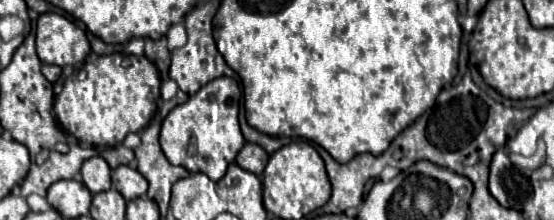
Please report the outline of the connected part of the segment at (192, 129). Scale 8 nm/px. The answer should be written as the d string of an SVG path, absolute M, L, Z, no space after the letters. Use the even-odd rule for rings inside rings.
M221 76L207 82L199 92L189 96L185 104L175 106L161 124L161 148L167 160L171 164L181 164L187 158L187 148L191 138L195 138L197 146L195 164L199 172L207 174L213 182L217 182L225 174L227 166L235 160L241 146L245 144L237 120L239 100L241 100L241 90L237 80Z

